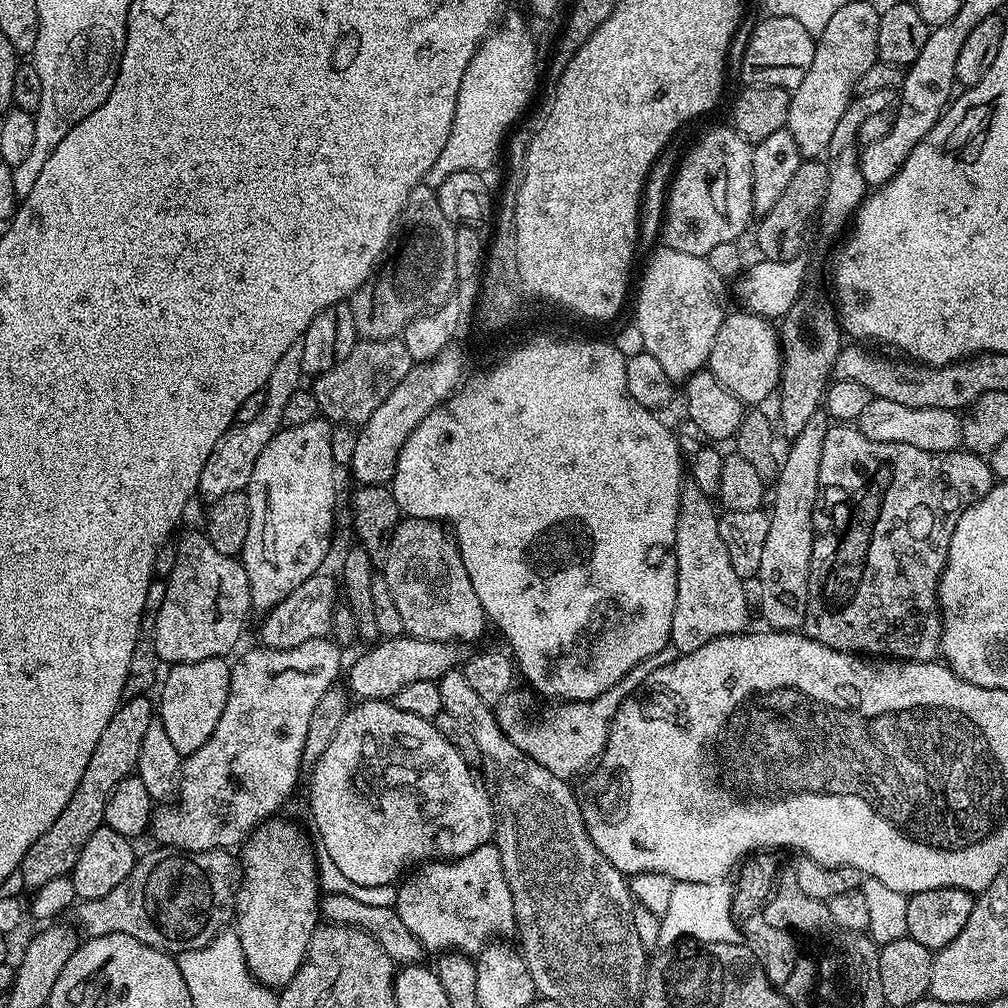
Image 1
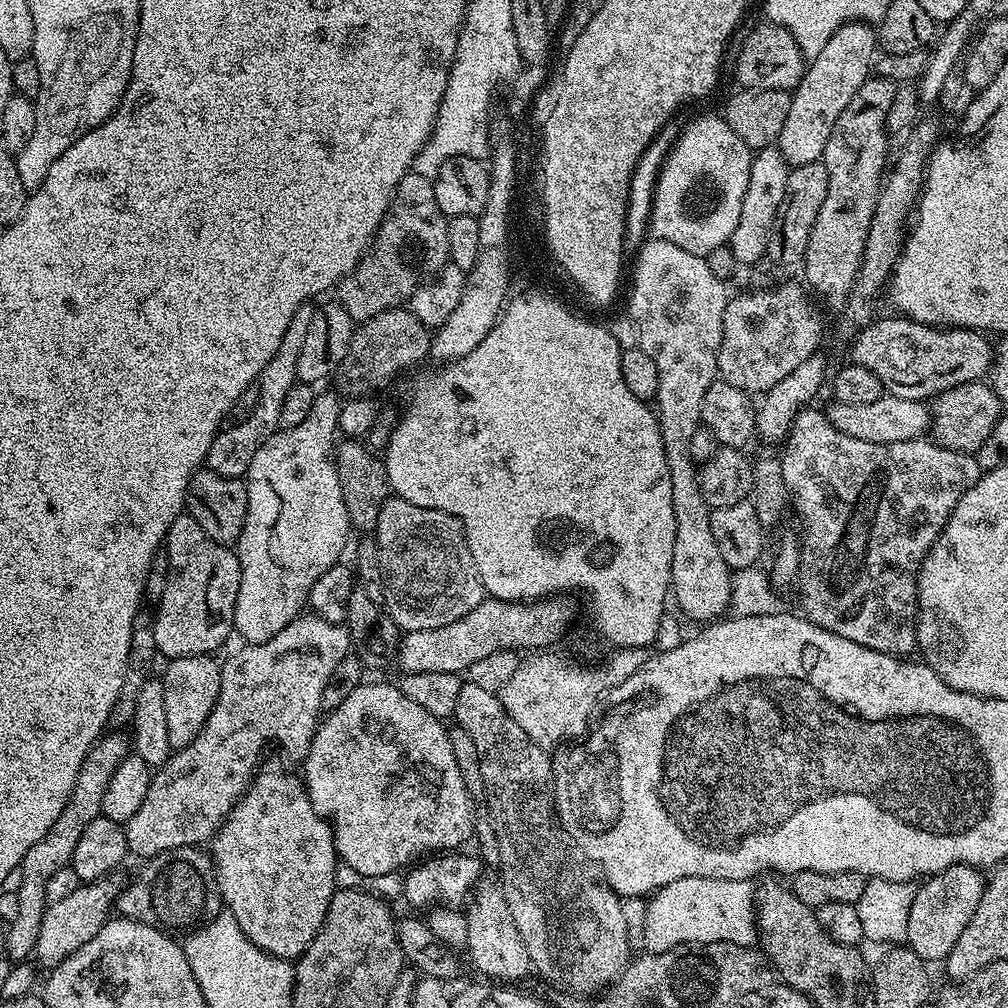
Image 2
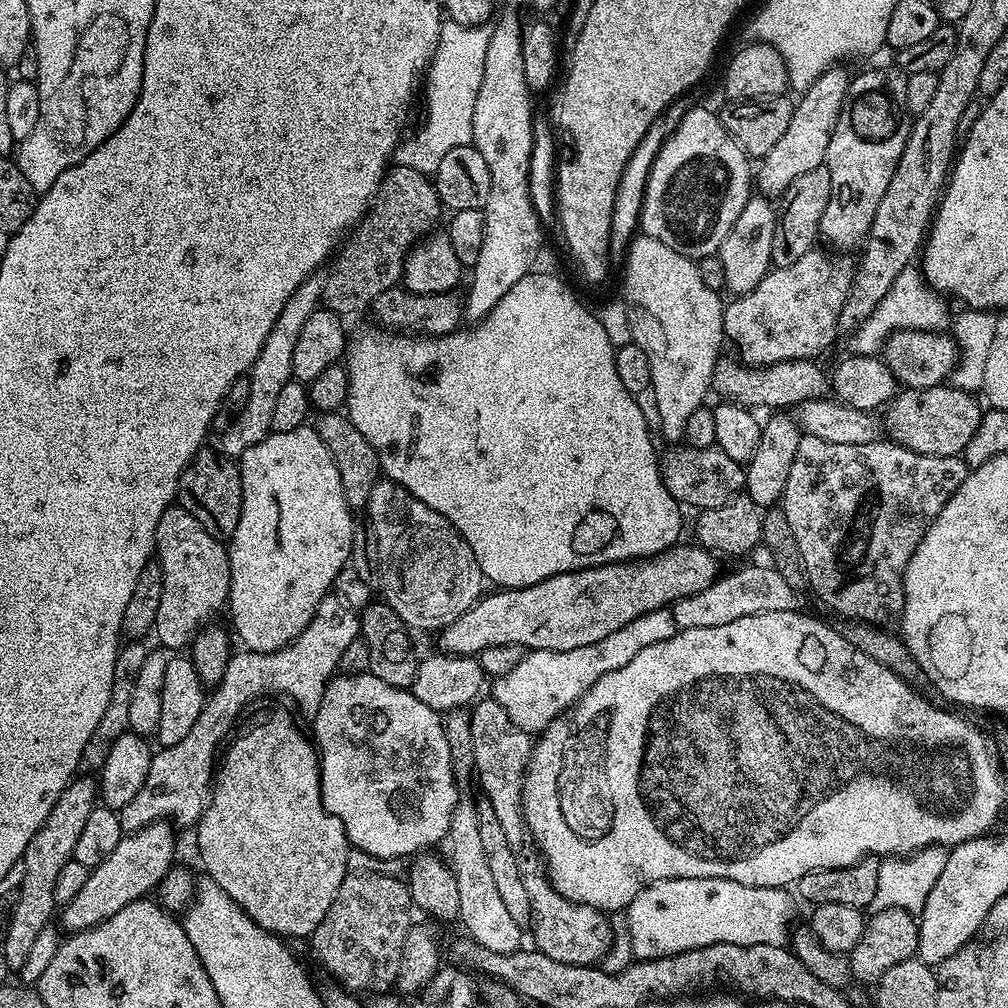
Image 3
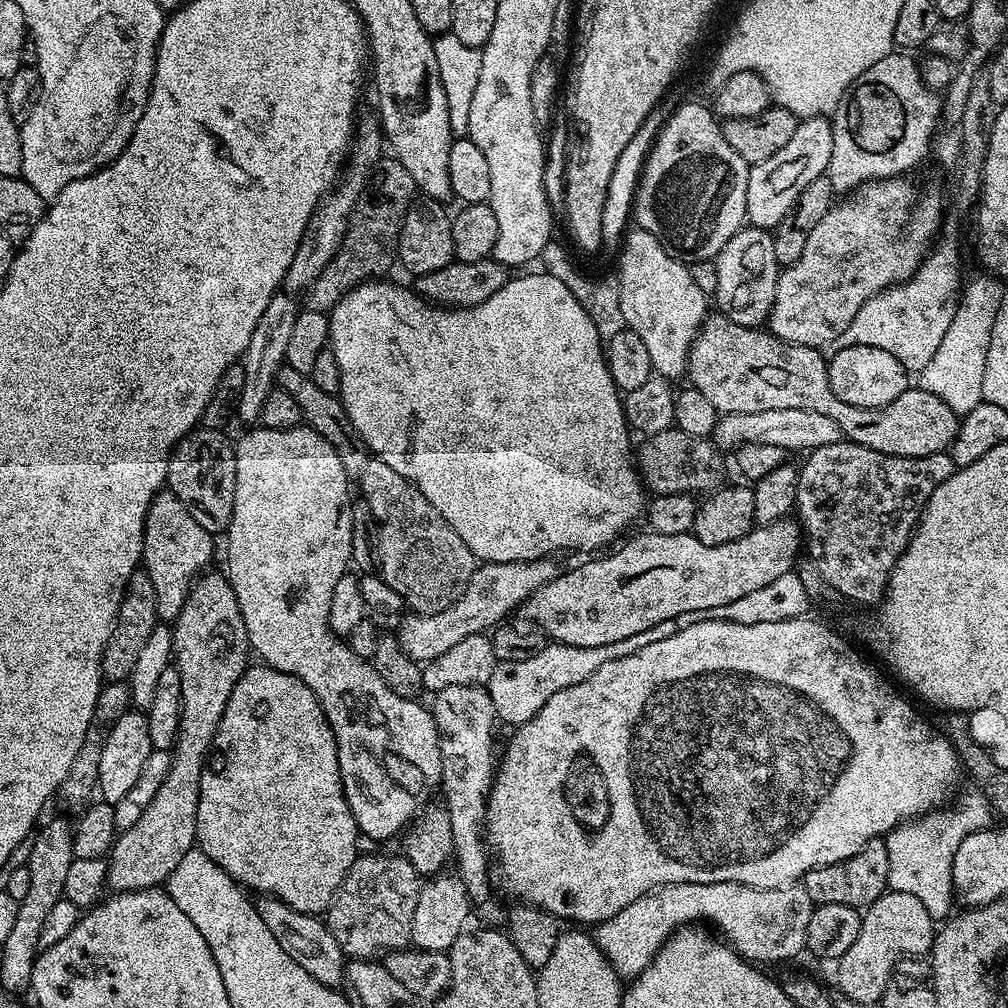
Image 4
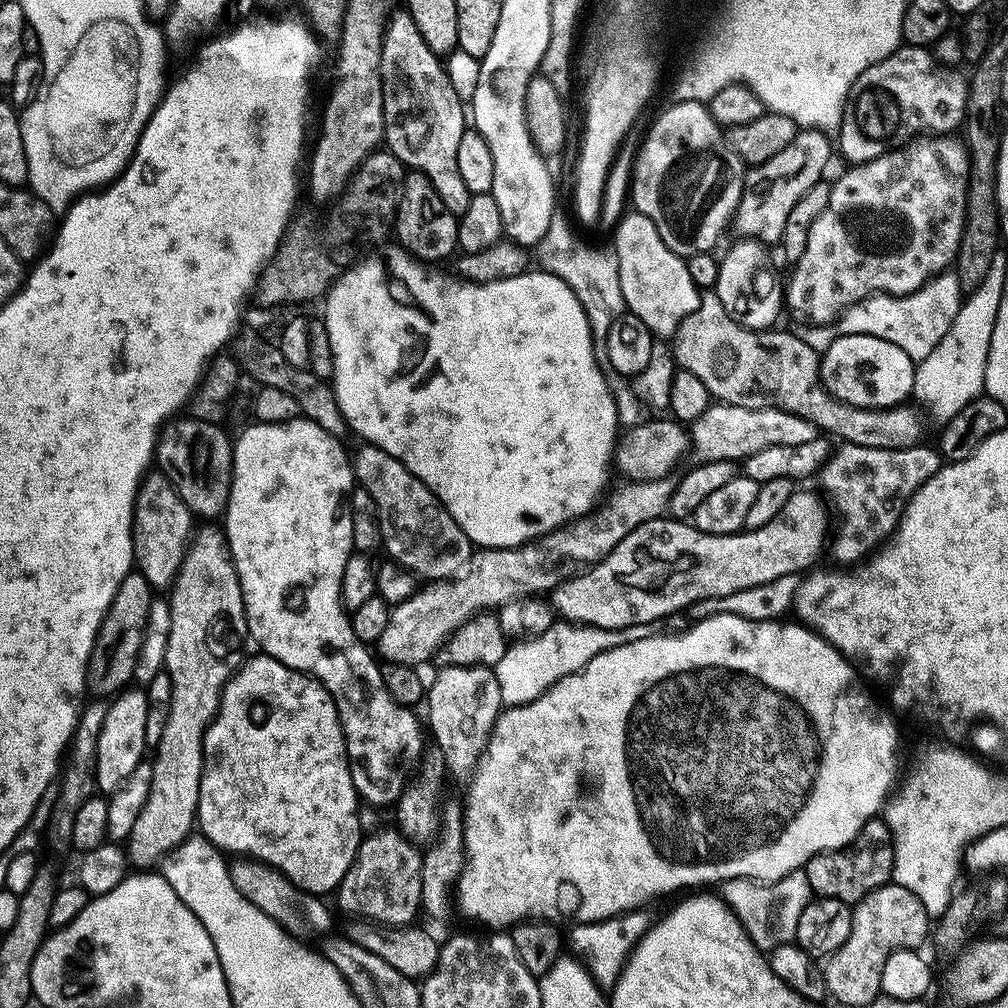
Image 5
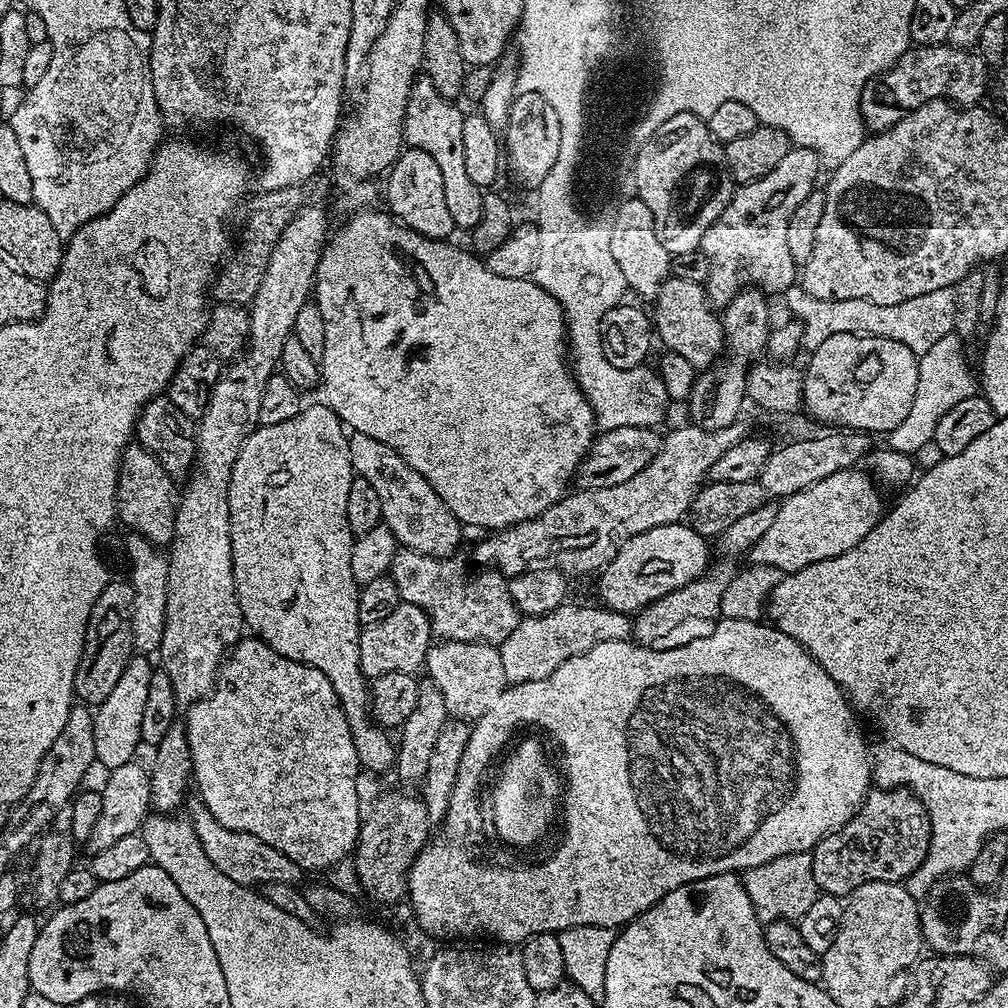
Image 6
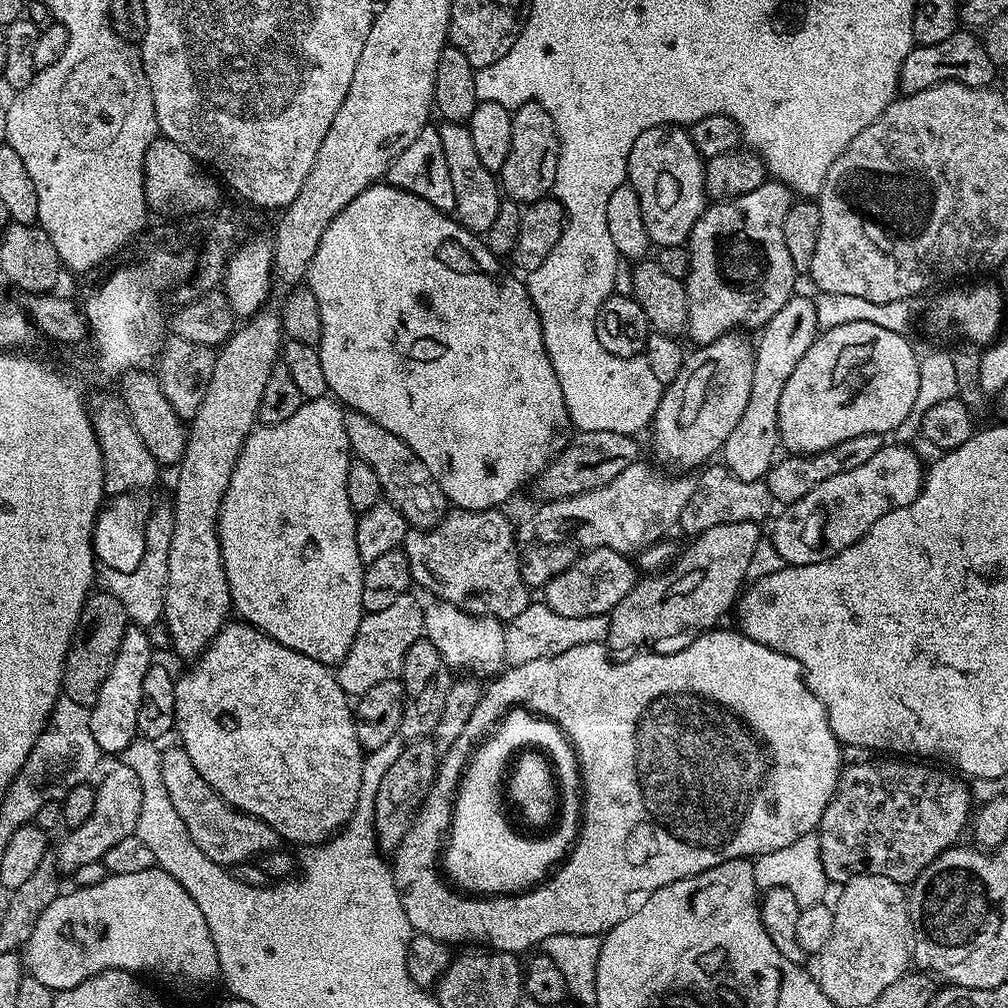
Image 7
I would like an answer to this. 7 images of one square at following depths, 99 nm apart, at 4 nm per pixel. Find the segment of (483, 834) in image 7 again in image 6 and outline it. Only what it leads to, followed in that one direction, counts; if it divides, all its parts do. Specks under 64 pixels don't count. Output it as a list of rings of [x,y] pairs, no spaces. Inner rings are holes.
[[[534,738],[514,744],[501,762],[492,786],[490,820],[491,823],[493,820],[502,841],[518,848],[528,848],[549,832],[554,822],[552,809],[555,806],[557,809],[563,801],[564,780],[561,773],[552,768],[545,750]]]

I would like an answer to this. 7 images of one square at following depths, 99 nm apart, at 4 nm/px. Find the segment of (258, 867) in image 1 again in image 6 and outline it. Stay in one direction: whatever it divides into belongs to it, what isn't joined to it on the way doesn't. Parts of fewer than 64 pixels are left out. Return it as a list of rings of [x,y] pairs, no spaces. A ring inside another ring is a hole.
[[[241,638],[237,640],[236,644],[230,651],[225,655],[224,659],[220,661],[220,670],[216,674],[216,684],[213,685],[212,691],[207,696],[202,697],[198,702],[187,705],[185,714],[182,716],[182,723],[184,726],[184,733],[188,739],[188,745],[190,746],[190,754],[192,755],[192,780],[194,784],[200,787],[198,792],[198,798],[205,804],[210,810],[210,814],[214,814],[214,818],[218,818],[218,822],[222,822],[222,826],[226,826],[230,830],[238,830],[239,832],[245,832],[246,834],[254,834],[254,838],[262,838],[262,842],[266,842],[266,846],[274,846],[274,850],[278,850],[282,854],[286,854],[286,858],[290,858],[290,862],[294,862],[300,867],[305,873],[308,872],[320,872],[323,868],[332,868],[339,860],[344,860],[353,855],[356,840],[360,836],[360,821],[362,819],[362,808],[360,812],[360,788],[356,785],[356,779],[362,775],[362,769],[360,766],[360,759],[358,754],[354,750],[354,738],[352,737],[352,731],[348,725],[348,719],[346,714],[342,710],[340,705],[340,699],[338,694],[334,694],[334,686],[330,686],[330,678],[326,678],[326,674],[322,674],[322,670],[314,670],[314,666],[306,666],[302,662],[294,662],[290,658],[286,658],[282,654],[278,654],[271,648],[270,645],[264,643],[259,638]]]

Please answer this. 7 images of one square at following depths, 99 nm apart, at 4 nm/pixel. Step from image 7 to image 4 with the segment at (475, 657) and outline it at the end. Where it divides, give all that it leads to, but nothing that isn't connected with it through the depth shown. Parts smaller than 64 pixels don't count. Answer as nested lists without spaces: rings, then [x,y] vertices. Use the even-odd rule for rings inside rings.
[[[471,684],[470,686],[446,686],[446,690],[435,693],[430,711],[436,729],[440,732],[440,749],[442,750],[442,803],[450,814],[450,830],[454,834],[454,857],[458,875],[466,886],[466,894],[473,905],[484,904],[494,892],[494,884],[488,881],[488,864],[490,868],[490,852],[486,847],[486,825],[484,814],[488,811],[488,797],[492,790],[494,779],[494,756],[492,760],[492,727],[498,724],[494,710],[494,702],[490,698],[487,687]]]

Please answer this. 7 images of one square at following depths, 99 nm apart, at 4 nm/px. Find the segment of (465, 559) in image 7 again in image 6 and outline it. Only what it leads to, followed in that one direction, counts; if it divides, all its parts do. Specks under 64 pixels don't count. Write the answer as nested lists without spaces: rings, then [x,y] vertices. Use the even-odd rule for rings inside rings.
[[[397,547],[394,562],[388,567],[394,586],[398,586],[401,601],[406,604],[418,606],[432,622],[432,635],[437,641],[457,640],[458,642],[474,642],[479,640],[482,644],[499,645],[510,633],[514,626],[522,619],[514,598],[510,598],[508,580],[495,570],[480,570],[473,580],[467,580],[456,558],[442,556],[427,556],[418,550]]]

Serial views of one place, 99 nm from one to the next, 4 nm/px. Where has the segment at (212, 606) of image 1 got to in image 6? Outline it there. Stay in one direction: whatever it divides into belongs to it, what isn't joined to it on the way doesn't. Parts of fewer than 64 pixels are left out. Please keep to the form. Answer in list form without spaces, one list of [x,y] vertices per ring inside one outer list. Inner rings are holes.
[[[138,442],[129,443],[120,453],[120,473],[116,483],[116,507],[119,523],[124,523],[132,532],[137,532],[141,541],[153,546],[171,545],[174,534],[174,518],[178,503],[178,484]]]

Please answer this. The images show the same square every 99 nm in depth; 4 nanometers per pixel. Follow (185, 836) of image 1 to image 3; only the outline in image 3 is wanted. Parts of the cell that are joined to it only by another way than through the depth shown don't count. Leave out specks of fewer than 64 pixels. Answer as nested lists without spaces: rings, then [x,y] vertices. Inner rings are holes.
[[[329,594],[322,598],[306,630],[302,630],[299,638],[288,647],[273,652],[237,651],[228,661],[219,684],[205,699],[202,714],[198,714],[198,722],[194,722],[190,734],[186,734],[182,742],[169,748],[160,748],[153,755],[146,782],[142,782],[142,790],[138,790],[138,794],[134,794],[134,798],[130,798],[130,802],[119,809],[120,825],[125,834],[135,834],[139,828],[164,821],[176,826],[181,824],[188,829],[199,824],[204,807],[208,805],[208,797],[212,795],[218,749],[237,727],[236,719],[240,711],[251,700],[285,692],[300,707],[305,718],[315,716],[328,689],[328,681],[340,667],[342,653],[346,646],[350,646],[350,642],[359,639],[360,618],[357,609],[345,604],[339,596]]]

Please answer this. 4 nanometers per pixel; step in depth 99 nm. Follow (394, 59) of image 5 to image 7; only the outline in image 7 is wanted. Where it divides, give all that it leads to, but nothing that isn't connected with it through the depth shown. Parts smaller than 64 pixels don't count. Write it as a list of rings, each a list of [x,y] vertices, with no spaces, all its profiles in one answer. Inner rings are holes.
[[[467,123],[439,125],[438,131],[442,138],[442,150],[446,150],[446,167],[450,170],[450,183],[454,186],[455,219],[466,230],[483,234],[490,230],[494,217],[498,214],[498,206],[502,203],[502,189],[497,177],[482,161],[474,150],[474,141],[470,139],[470,130]]]

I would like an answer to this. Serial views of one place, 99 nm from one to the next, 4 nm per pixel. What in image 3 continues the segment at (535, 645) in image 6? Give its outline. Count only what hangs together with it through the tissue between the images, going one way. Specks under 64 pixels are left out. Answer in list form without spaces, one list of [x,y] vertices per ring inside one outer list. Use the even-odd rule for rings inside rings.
[[[659,608],[650,614],[640,616],[622,630],[616,630],[614,634],[602,638],[602,642],[594,642],[590,646],[578,646],[578,650],[542,650],[538,648],[529,651],[522,658],[522,662],[518,662],[518,667],[510,670],[510,674],[502,674],[491,681],[491,699],[496,700],[498,706],[502,706],[502,710],[506,710],[506,714],[510,714],[512,721],[523,732],[539,734],[547,730],[551,724],[556,723],[557,718],[563,716],[573,704],[577,704],[590,690],[590,686],[594,686],[598,682],[598,678],[612,675],[614,670],[626,666],[626,662],[630,662],[630,658],[634,658],[634,654],[642,654],[646,650],[646,646],[660,644],[666,638],[676,635],[677,631],[671,611],[668,608]]]

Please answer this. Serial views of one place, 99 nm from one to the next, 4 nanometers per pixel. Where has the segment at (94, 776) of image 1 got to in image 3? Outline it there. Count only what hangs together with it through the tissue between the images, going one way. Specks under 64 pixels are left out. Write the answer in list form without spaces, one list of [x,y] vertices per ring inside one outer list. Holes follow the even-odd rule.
[[[88,774],[77,775],[72,783],[66,786],[58,802],[54,802],[54,810],[46,814],[46,822],[42,822],[38,834],[30,838],[30,846],[26,846],[23,858],[26,874],[14,896],[16,905],[11,905],[8,928],[2,932],[4,938],[2,955],[6,958],[9,969],[20,969],[26,962],[26,957],[30,955],[38,934],[53,919],[58,908],[54,898],[54,886],[58,882],[58,874],[62,874],[62,866],[66,866],[66,862],[72,859],[72,851],[78,843],[79,836],[82,835],[86,818],[90,818],[90,814],[97,806],[97,781]]]

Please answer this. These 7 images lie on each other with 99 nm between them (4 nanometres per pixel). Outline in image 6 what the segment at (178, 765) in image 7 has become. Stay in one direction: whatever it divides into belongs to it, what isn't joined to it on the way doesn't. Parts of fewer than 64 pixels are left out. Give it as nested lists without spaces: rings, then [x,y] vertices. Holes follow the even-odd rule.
[[[199,798],[189,799],[186,804],[187,808],[187,819],[192,822],[198,842],[202,842],[202,850],[206,850],[206,858],[210,858],[210,862],[214,862],[214,866],[218,866],[218,870],[222,870],[222,874],[226,874],[226,878],[249,886],[259,886],[268,882],[292,885],[301,883],[302,869],[294,862],[290,862],[290,858],[286,858],[286,854],[274,850],[274,846],[266,846],[266,842],[262,842],[262,838],[254,838],[254,834],[246,834],[222,826],[222,822],[218,822],[218,818],[214,818],[214,814],[210,814],[208,807]]]

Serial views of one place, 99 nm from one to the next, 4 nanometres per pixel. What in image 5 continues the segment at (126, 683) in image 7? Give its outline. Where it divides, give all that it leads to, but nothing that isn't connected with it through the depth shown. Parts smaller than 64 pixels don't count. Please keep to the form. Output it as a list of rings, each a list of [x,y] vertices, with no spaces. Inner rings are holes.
[[[140,686],[129,687],[108,704],[106,722],[102,722],[102,734],[98,734],[96,747],[96,787],[101,793],[115,792],[145,759],[144,751],[149,747],[146,742],[147,713],[148,693]]]

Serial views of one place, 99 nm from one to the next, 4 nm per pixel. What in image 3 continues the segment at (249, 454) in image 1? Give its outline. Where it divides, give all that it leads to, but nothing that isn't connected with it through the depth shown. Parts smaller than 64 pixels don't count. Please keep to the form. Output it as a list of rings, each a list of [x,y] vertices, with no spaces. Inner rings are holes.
[[[317,270],[303,280],[286,298],[286,306],[282,306],[282,314],[278,314],[278,322],[270,330],[258,358],[252,364],[252,371],[247,373],[250,382],[250,398],[246,398],[246,406],[234,418],[234,422],[219,433],[219,451],[229,458],[243,456],[250,446],[258,446],[272,432],[274,422],[274,405],[278,402],[278,394],[282,394],[282,386],[286,386],[288,380],[293,379],[292,367],[294,366],[294,346],[298,343],[298,334],[302,334],[302,325],[306,318],[314,314],[321,307],[324,299],[324,277],[323,271]]]

